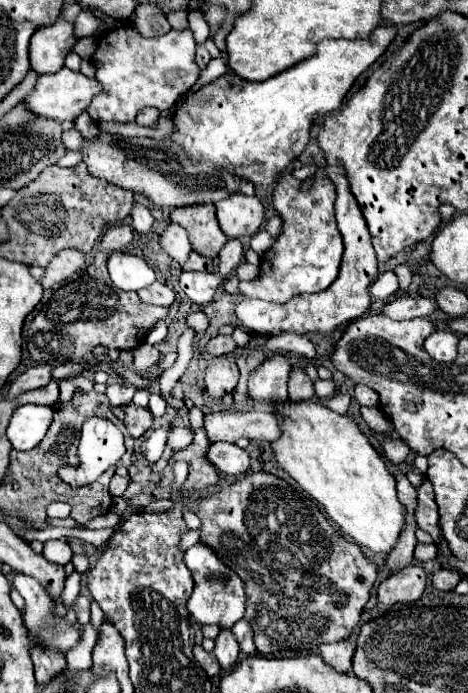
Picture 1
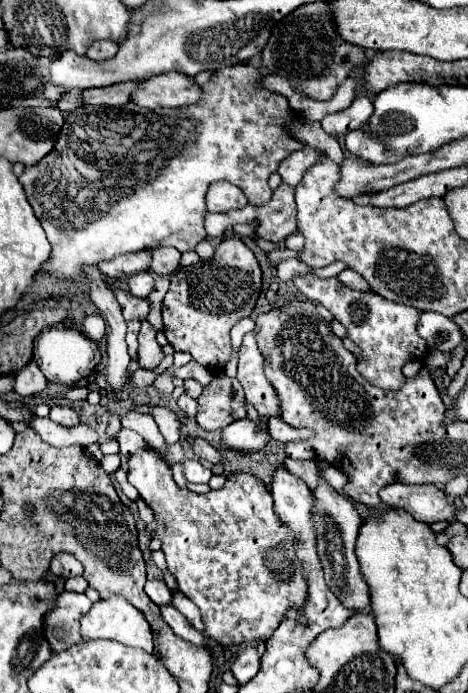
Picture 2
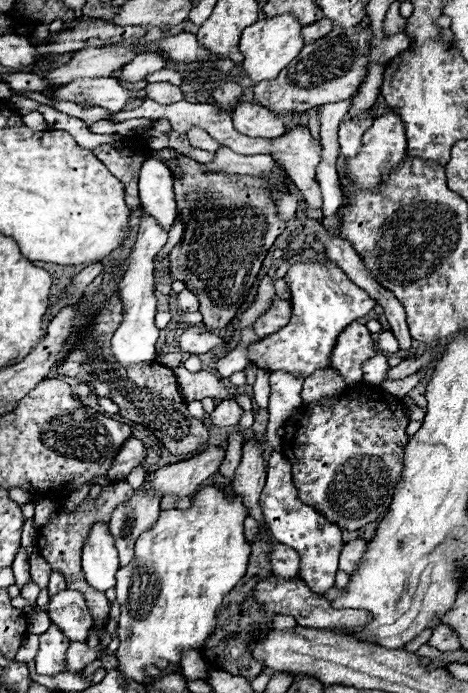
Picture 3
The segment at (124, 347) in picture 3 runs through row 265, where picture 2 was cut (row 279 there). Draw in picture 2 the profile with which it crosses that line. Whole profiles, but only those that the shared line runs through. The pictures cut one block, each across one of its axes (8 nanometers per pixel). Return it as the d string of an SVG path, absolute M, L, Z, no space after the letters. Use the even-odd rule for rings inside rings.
M142 272L142 274L134 274L128 278L128 286L130 286L130 294L136 298L146 298L152 288L154 288L154 278L150 272Z

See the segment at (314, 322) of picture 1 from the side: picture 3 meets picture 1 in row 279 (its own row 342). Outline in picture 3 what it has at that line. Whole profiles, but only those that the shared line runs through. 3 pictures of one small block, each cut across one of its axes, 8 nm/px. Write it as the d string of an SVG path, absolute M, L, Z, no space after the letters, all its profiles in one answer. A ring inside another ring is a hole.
M354 322L336 340L332 352L332 368L340 372L348 386L356 386L362 382L362 364L376 354L378 350L372 334L364 324Z

